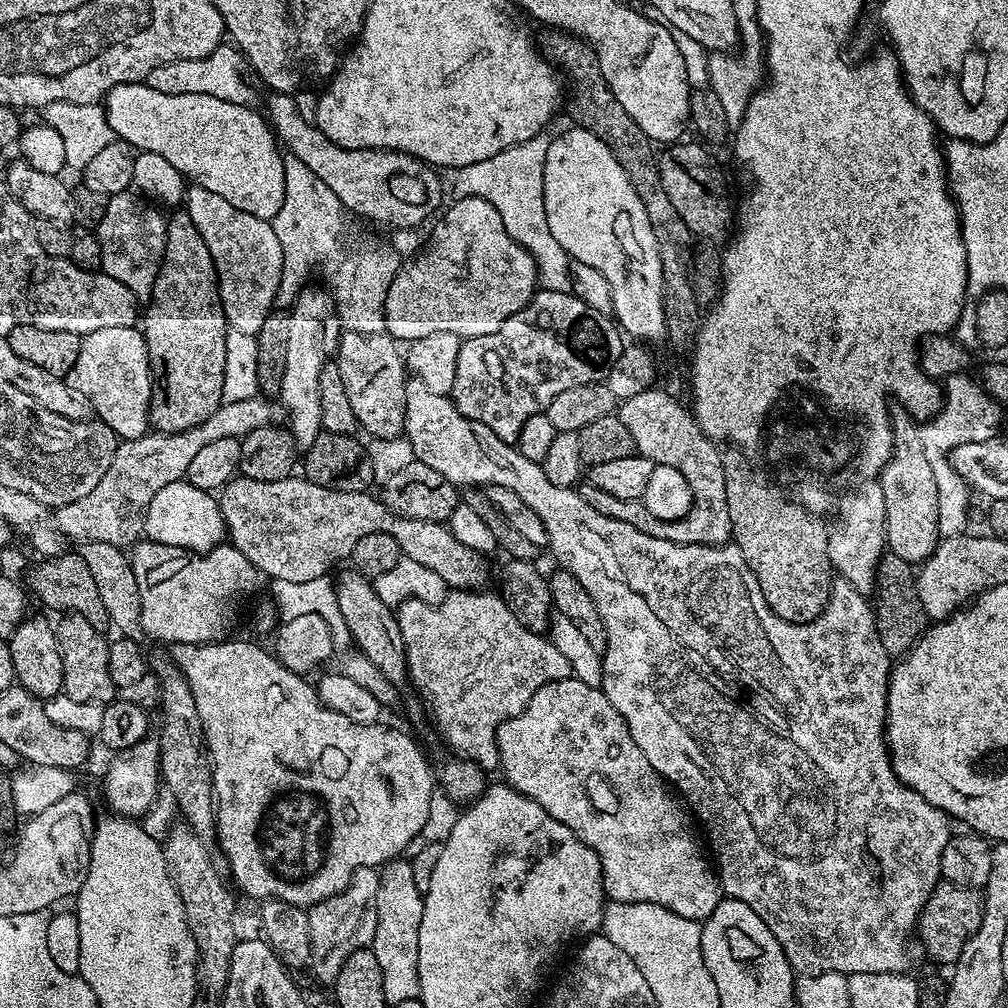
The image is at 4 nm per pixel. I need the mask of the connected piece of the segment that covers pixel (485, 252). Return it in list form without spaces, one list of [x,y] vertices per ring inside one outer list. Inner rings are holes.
[[[462,196],[453,201],[431,225],[428,245],[409,264],[408,261],[401,263],[394,274],[394,282],[390,282],[384,307],[384,326],[387,335],[397,342],[411,342],[426,338],[426,334],[443,332],[458,334],[461,338],[494,334],[506,318],[525,308],[538,290],[536,259],[521,244],[514,242],[510,234],[506,234],[502,214],[498,214],[490,202],[477,196]]]

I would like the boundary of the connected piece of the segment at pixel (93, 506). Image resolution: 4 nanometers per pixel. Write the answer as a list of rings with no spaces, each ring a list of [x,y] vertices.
[[[257,394],[245,398],[243,402],[223,403],[218,410],[214,410],[214,414],[210,414],[210,418],[206,418],[206,422],[190,430],[152,430],[142,438],[120,440],[116,446],[116,457],[110,462],[110,470],[102,474],[102,482],[98,482],[98,486],[94,486],[86,498],[78,498],[78,502],[63,504],[55,509],[57,527],[72,542],[108,542],[121,549],[136,544],[144,531],[147,507],[153,501],[154,494],[167,483],[185,479],[190,462],[201,449],[220,438],[241,439],[258,427],[277,423],[277,405],[272,405],[268,400],[271,399]]]

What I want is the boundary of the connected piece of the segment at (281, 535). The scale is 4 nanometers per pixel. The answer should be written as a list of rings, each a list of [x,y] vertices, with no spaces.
[[[236,474],[219,493],[221,514],[227,528],[227,539],[230,544],[241,551],[256,568],[257,573],[272,576],[273,581],[282,582],[314,582],[318,578],[328,576],[331,568],[339,560],[347,561],[352,555],[358,541],[366,538],[366,534],[390,534],[395,538],[401,553],[407,559],[426,566],[446,582],[452,590],[480,590],[488,580],[489,557],[478,550],[470,550],[470,546],[462,546],[458,538],[454,538],[451,527],[438,520],[419,520],[406,518],[392,512],[384,505],[383,499],[371,496],[361,490],[349,490],[343,486],[315,484],[291,474],[280,481],[255,481],[241,474]]]

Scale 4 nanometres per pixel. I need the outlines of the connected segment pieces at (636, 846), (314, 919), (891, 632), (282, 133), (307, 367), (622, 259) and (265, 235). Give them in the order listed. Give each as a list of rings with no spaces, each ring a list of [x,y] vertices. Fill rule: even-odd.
[[[575,678],[550,682],[536,691],[534,698],[530,698],[530,702],[522,710],[522,714],[511,716],[509,720],[502,722],[496,735],[496,745],[500,751],[500,768],[505,776],[503,779],[526,798],[538,802],[538,806],[542,806],[542,810],[546,810],[546,814],[550,814],[558,822],[568,826],[578,839],[597,855],[601,862],[601,874],[604,878],[604,895],[608,900],[630,902],[631,904],[634,902],[657,904],[670,910],[675,916],[690,918],[697,922],[702,922],[707,916],[714,914],[714,906],[718,906],[718,902],[722,899],[720,877],[713,861],[706,855],[705,845],[702,840],[702,845],[700,845],[700,840],[696,837],[697,829],[694,827],[693,817],[668,781],[658,774],[658,770],[654,770],[654,766],[650,766],[650,758],[646,758],[646,754],[642,754],[641,748],[636,745],[630,734],[628,724],[622,718],[622,714],[618,714],[618,710],[614,710],[614,706],[610,706],[610,698],[606,698],[604,691],[594,686],[586,686],[586,682]]]
[[[357,868],[346,890],[339,896],[331,896],[309,909],[310,938],[312,939],[312,958],[310,969],[328,986],[335,985],[346,958],[359,948],[368,948],[374,938],[376,929],[376,899],[380,885],[380,872],[374,868]]]
[[[885,554],[880,559],[880,564],[876,567],[874,611],[878,638],[882,638],[882,646],[886,646],[886,654],[890,658],[903,657],[904,653],[928,631],[930,621],[922,610],[922,602],[916,593],[916,572],[905,558]]]
[[[271,93],[269,97],[268,121],[277,141],[289,155],[302,158],[302,162],[334,190],[349,213],[357,212],[388,228],[416,228],[423,220],[431,221],[441,211],[445,203],[444,188],[440,185],[441,173],[433,165],[405,152],[339,147],[330,142],[315,123],[303,118],[291,93]]]
[[[311,286],[301,288],[300,295],[290,305],[287,318],[290,322],[290,335],[286,345],[286,371],[282,374],[282,386],[278,393],[278,400],[281,400],[279,403],[282,408],[282,403],[284,403],[284,408],[288,411],[286,428],[292,433],[297,449],[307,450],[314,442],[314,438],[318,438],[322,431],[322,394],[318,392],[318,378],[322,374],[324,365],[329,363],[330,358],[335,357],[336,347],[340,345],[342,325],[340,316],[336,312],[336,298],[324,286],[321,288],[311,288]]]
[[[572,126],[569,132],[562,133],[557,140],[553,139],[548,145],[548,153],[546,154],[546,162],[544,163],[544,201],[546,202],[546,222],[550,222],[550,234],[554,234],[558,246],[562,246],[562,250],[566,250],[568,257],[575,261],[575,263],[594,266],[594,270],[598,270],[598,274],[602,274],[602,278],[606,278],[606,282],[610,282],[612,316],[617,325],[629,337],[632,335],[636,339],[633,341],[663,341],[667,337],[668,327],[664,321],[664,275],[662,274],[662,258],[658,254],[658,242],[654,242],[654,230],[650,230],[650,218],[646,218],[646,206],[642,206],[642,198],[638,198],[638,194],[634,190],[630,178],[626,178],[626,170],[622,170],[618,158],[614,158],[614,154],[610,150],[610,146],[606,146],[606,142],[602,142],[602,138],[598,138],[593,132],[588,131],[587,128],[579,126]]]
[[[192,184],[186,192],[186,210],[198,226],[198,234],[202,234],[202,242],[210,250],[210,258],[214,258],[216,281],[220,283],[220,297],[224,307],[224,317],[231,329],[244,336],[255,336],[262,330],[262,322],[273,311],[276,304],[276,291],[280,289],[280,279],[284,269],[284,251],[278,242],[278,234],[274,234],[271,223],[254,214],[246,214],[246,210],[238,210],[238,206],[230,206],[226,198],[213,194],[202,186]]]

